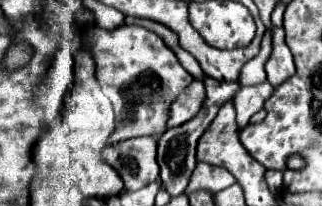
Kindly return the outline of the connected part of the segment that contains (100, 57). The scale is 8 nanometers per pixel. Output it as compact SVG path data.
M121 25L113 31L91 27L89 39L97 63L99 85L111 99L115 111L115 129L105 143L119 143L143 135L163 135L167 131L171 103L193 81L173 51L159 35L139 25Z

